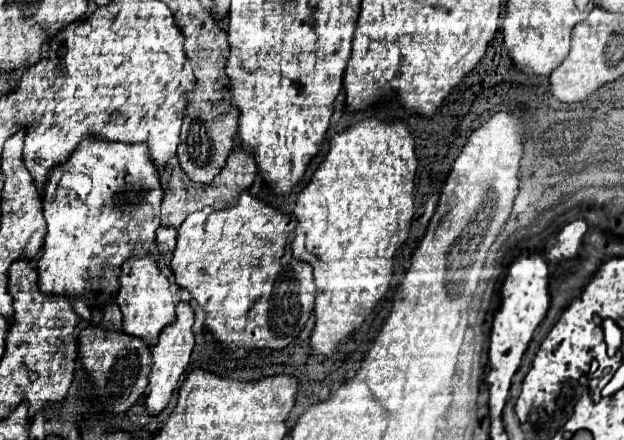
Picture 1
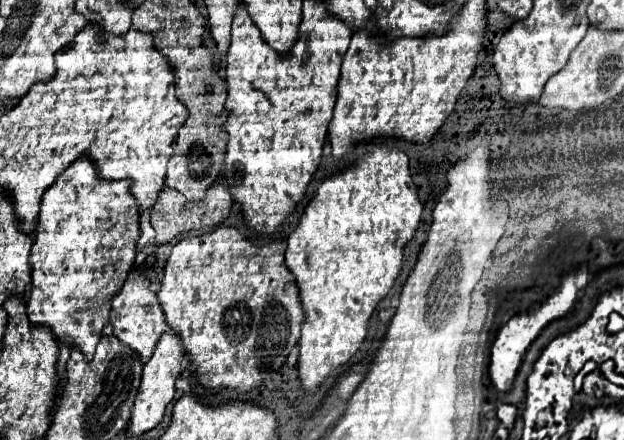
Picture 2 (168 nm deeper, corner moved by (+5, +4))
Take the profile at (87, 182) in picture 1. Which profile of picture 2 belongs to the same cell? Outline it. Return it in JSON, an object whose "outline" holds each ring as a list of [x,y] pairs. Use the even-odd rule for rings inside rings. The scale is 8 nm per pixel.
{"outline":[[[85,156],[77,158],[57,176],[51,190],[43,194],[41,212],[35,228],[31,250],[31,294],[27,300],[27,316],[33,324],[43,324],[53,330],[59,340],[77,346],[87,360],[93,358],[95,346],[101,340],[101,330],[109,322],[111,298],[125,282],[135,264],[139,240],[139,206],[129,190],[129,180],[105,180],[99,176],[97,164]]]}

